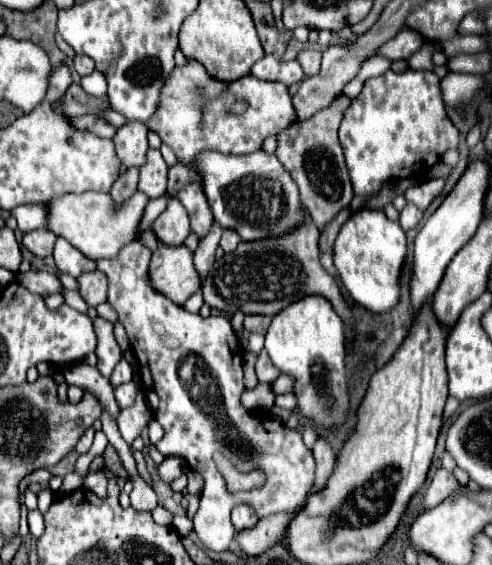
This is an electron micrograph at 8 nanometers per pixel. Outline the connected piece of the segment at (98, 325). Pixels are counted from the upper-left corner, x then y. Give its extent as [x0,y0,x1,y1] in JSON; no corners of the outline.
[93,317,121,377]

